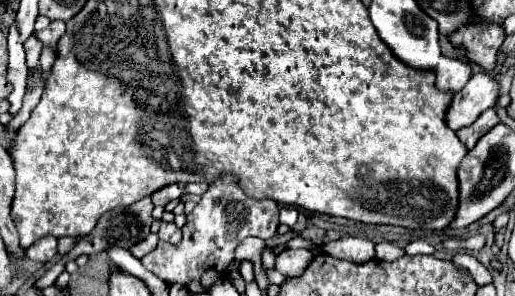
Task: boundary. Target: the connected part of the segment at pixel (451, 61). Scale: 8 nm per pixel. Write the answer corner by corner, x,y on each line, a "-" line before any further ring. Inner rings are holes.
441,56
441,62
437,66
437,86
441,90
453,90
459,92
467,80
471,78
471,66
465,62
459,62
457,58

